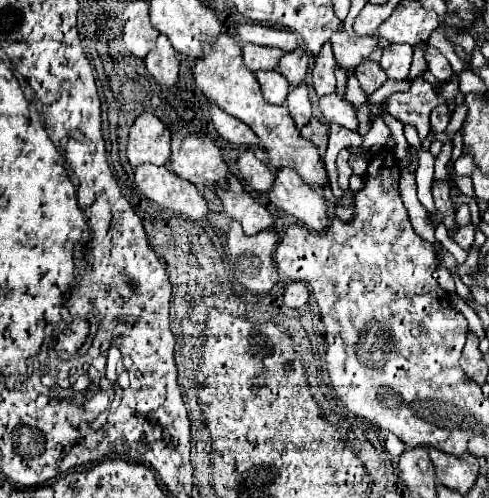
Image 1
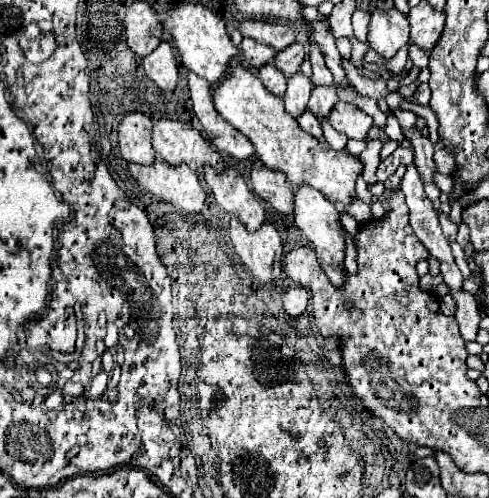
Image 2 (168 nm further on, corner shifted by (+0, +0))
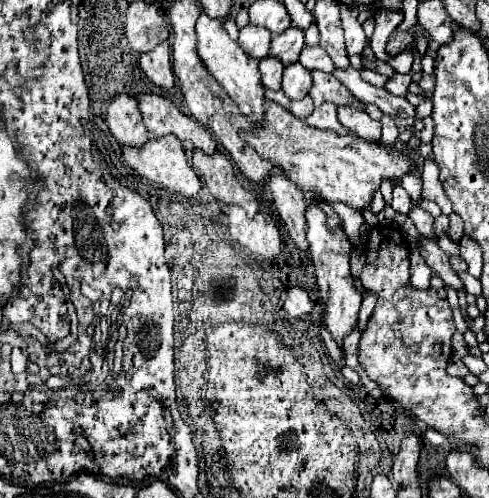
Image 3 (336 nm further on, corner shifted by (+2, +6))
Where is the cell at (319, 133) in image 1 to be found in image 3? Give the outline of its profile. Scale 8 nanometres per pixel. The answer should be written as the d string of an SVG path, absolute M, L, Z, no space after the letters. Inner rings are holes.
M305 96L303 100L297 100L297 102L293 102L291 104L291 112L297 116L297 118L307 118L311 112L313 112L313 100L311 100L311 96Z

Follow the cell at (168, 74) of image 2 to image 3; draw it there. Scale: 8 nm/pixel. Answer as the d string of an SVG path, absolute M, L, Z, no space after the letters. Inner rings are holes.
M161 42L155 50L141 54L139 66L153 84L157 84L161 88L171 88L175 84L169 42Z

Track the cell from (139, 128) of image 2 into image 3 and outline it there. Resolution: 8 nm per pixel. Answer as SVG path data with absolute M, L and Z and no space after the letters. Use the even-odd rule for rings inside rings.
M127 94L115 96L109 104L107 126L121 146L141 148L149 140L137 100Z

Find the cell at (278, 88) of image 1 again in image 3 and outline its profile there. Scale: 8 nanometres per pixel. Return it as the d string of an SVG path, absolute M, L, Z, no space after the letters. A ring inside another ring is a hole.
M265 56L259 62L259 72L261 72L261 82L271 88L271 90L279 90L281 88L281 76L283 76L283 64L273 58L273 56Z

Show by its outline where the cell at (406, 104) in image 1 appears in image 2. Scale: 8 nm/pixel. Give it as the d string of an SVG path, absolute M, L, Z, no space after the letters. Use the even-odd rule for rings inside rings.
M341 58L341 62L343 62L343 70L345 70L347 80L355 86L357 92L361 92L361 94L365 94L369 98L375 98L375 100L385 98L389 94L387 88L385 88L385 80L371 80L367 76L361 76L359 70L347 58Z

